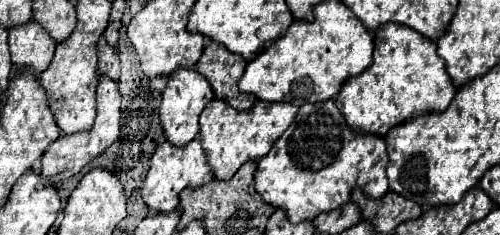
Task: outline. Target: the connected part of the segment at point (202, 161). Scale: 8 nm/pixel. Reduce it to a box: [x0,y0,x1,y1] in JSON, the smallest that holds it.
[142,138,212,212]

